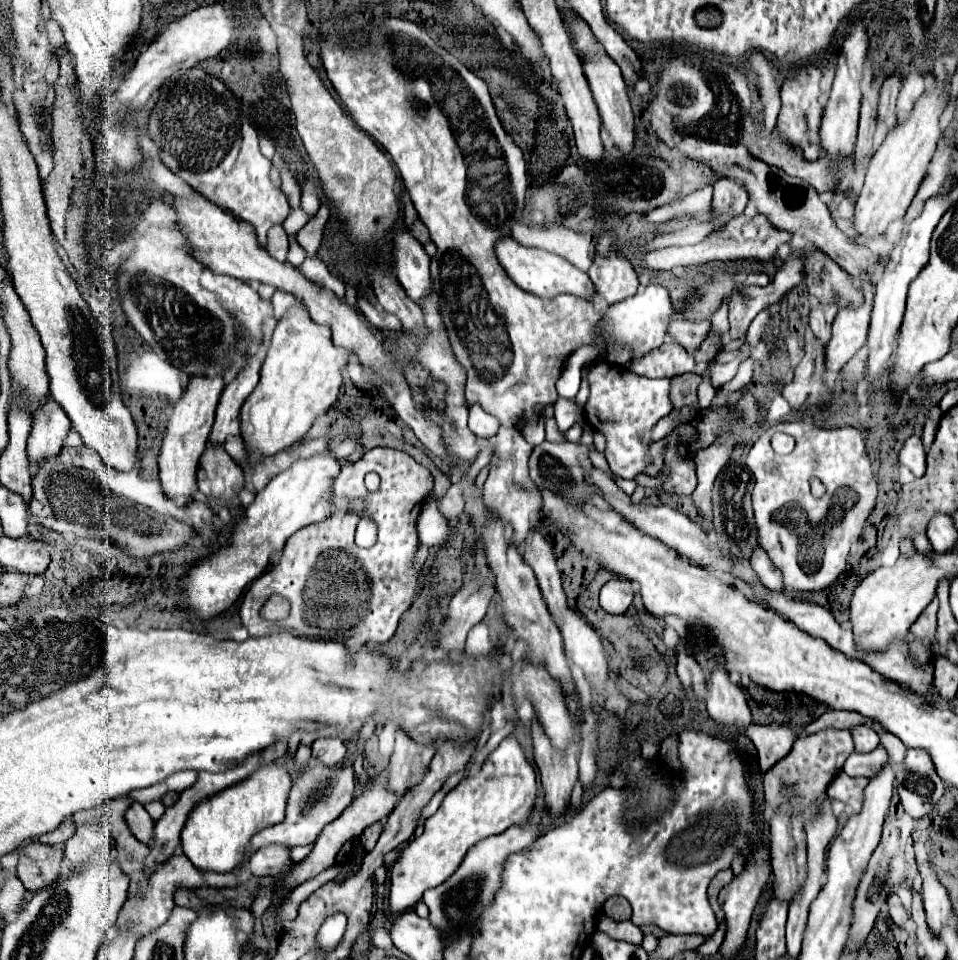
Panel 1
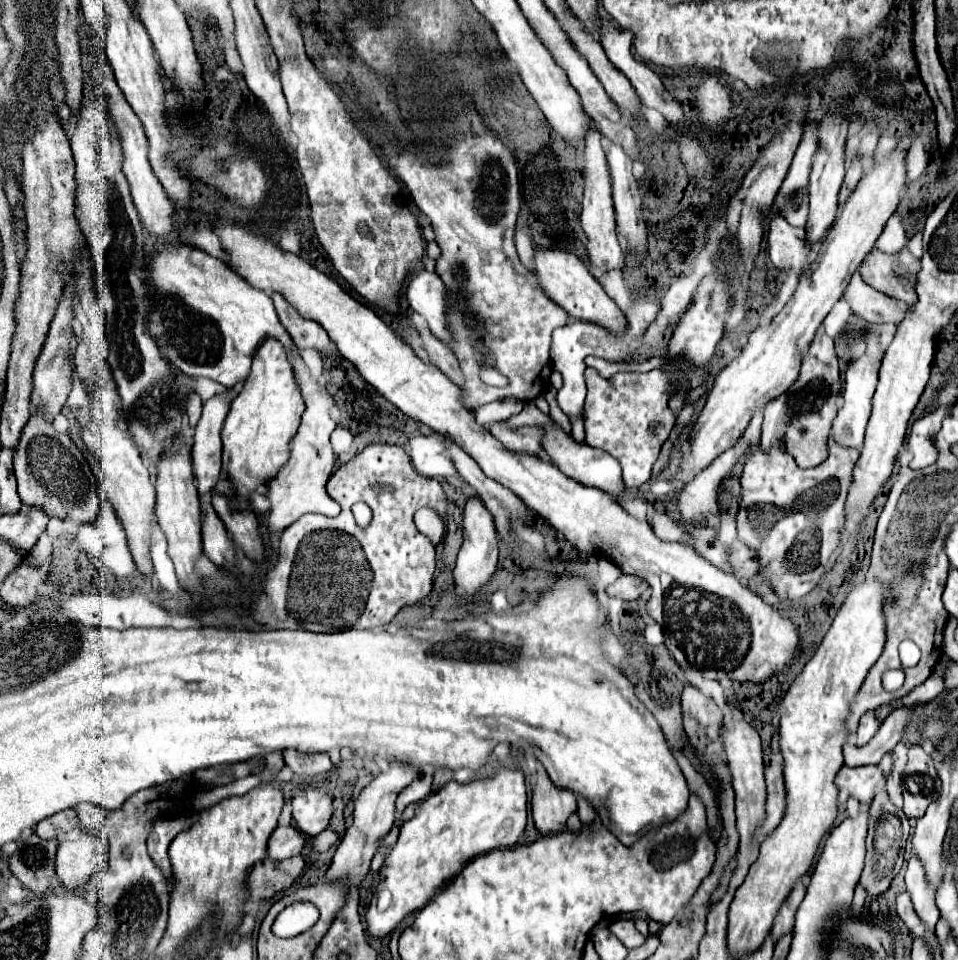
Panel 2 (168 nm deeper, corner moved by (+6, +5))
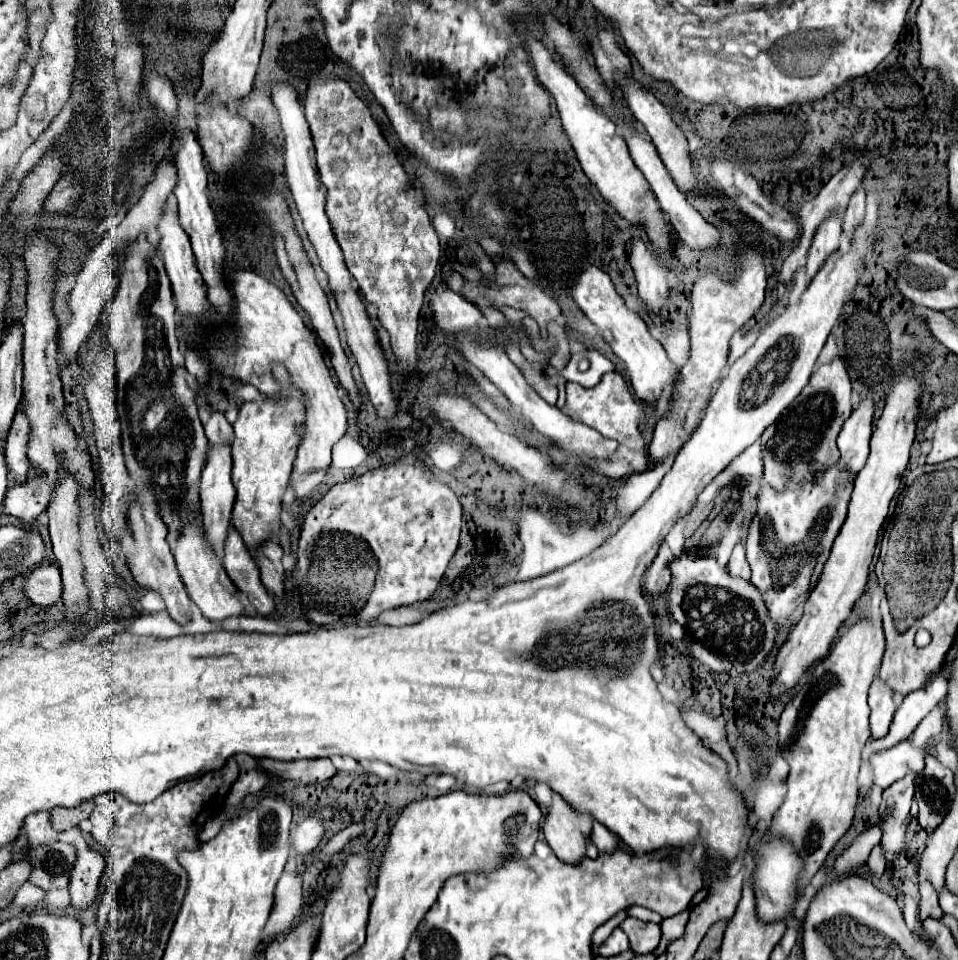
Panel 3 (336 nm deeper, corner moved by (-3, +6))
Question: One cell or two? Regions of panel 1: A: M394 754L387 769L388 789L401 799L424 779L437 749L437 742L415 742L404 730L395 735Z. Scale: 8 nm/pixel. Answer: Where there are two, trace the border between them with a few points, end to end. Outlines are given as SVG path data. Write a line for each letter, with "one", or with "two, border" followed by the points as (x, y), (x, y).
A: one

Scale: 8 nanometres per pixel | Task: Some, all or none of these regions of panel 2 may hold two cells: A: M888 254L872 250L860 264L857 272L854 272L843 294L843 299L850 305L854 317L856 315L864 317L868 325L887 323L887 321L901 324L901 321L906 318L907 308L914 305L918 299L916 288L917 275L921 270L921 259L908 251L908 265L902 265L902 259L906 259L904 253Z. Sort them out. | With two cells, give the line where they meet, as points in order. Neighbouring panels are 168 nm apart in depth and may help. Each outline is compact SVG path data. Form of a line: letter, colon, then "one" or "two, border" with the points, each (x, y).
A: two, border (858, 271), (860, 277), (867, 284), (899, 299), (907, 307)

